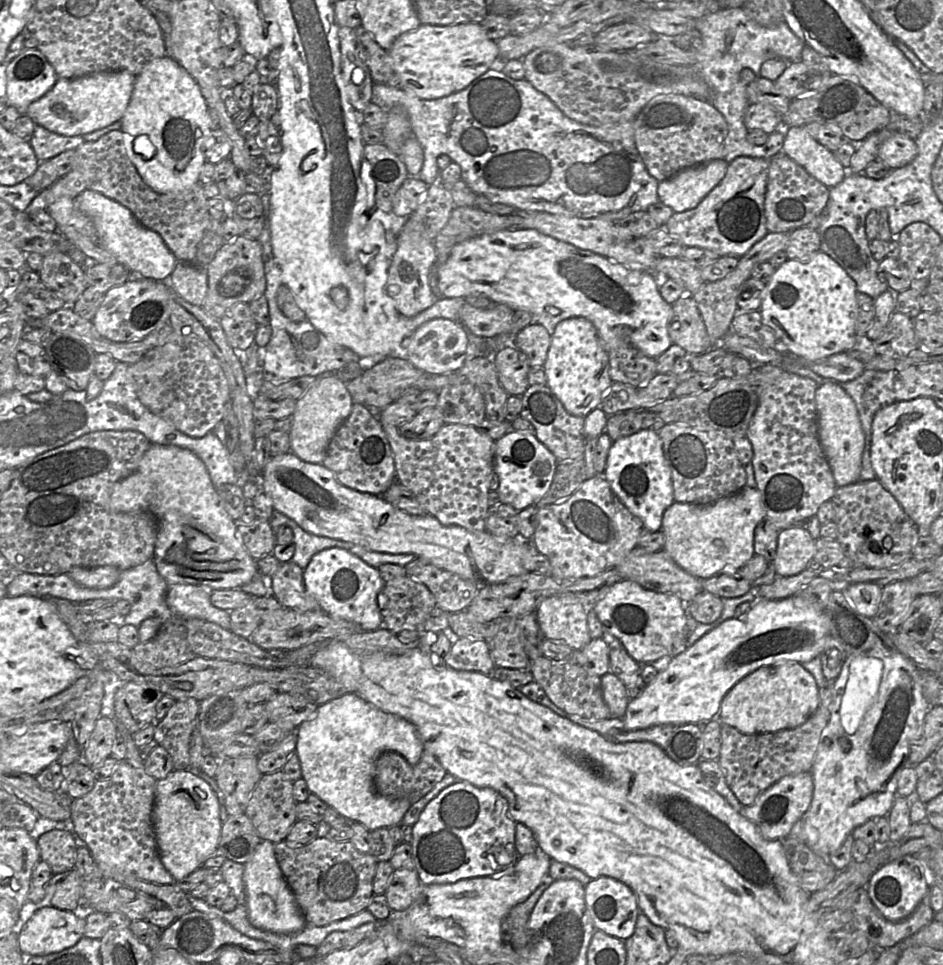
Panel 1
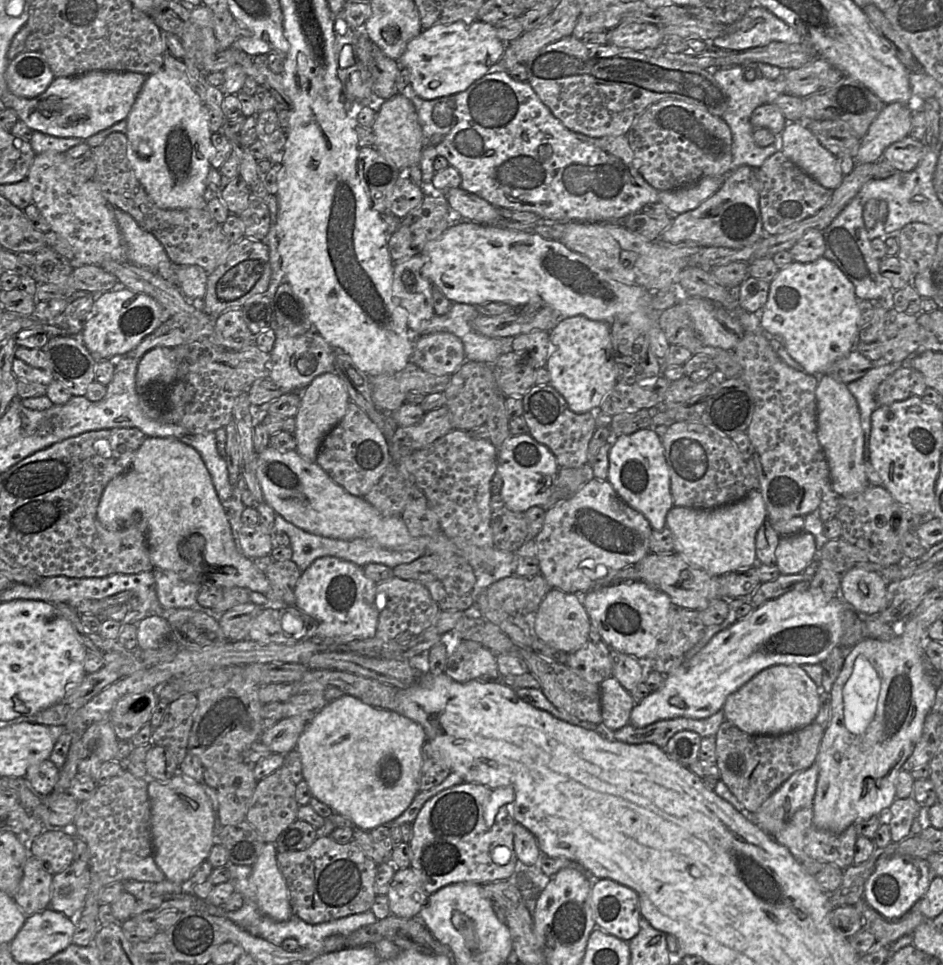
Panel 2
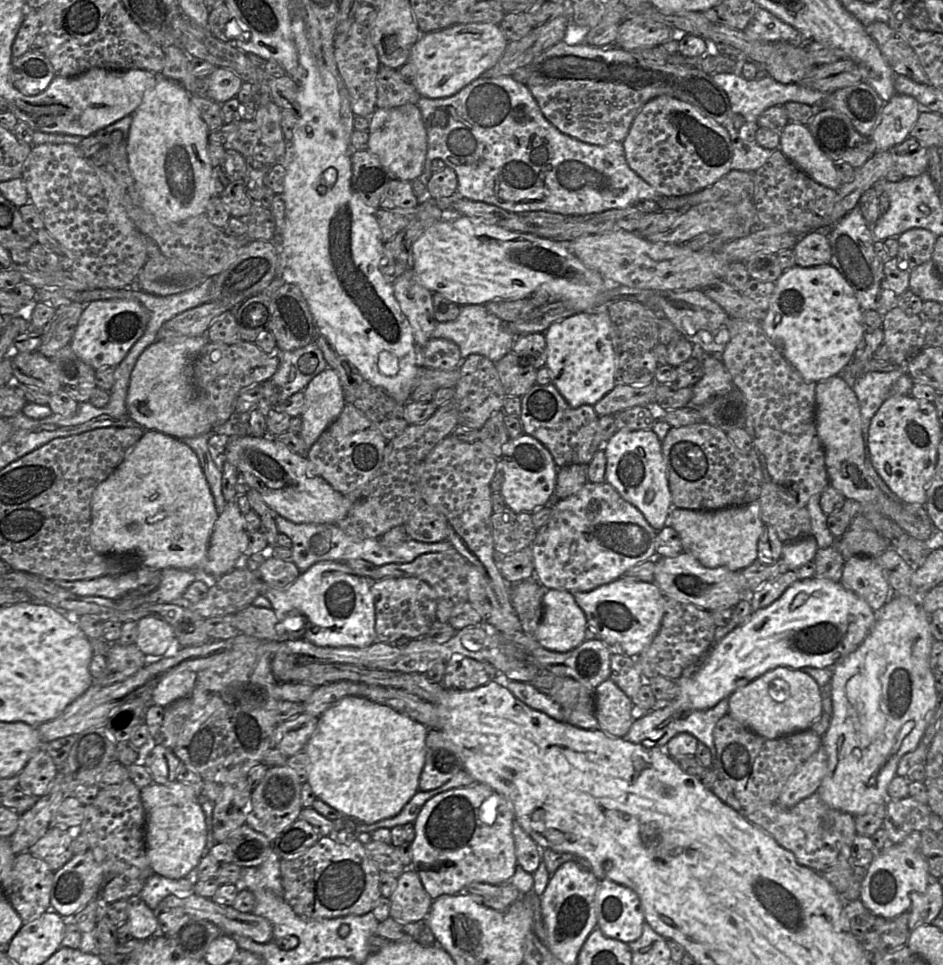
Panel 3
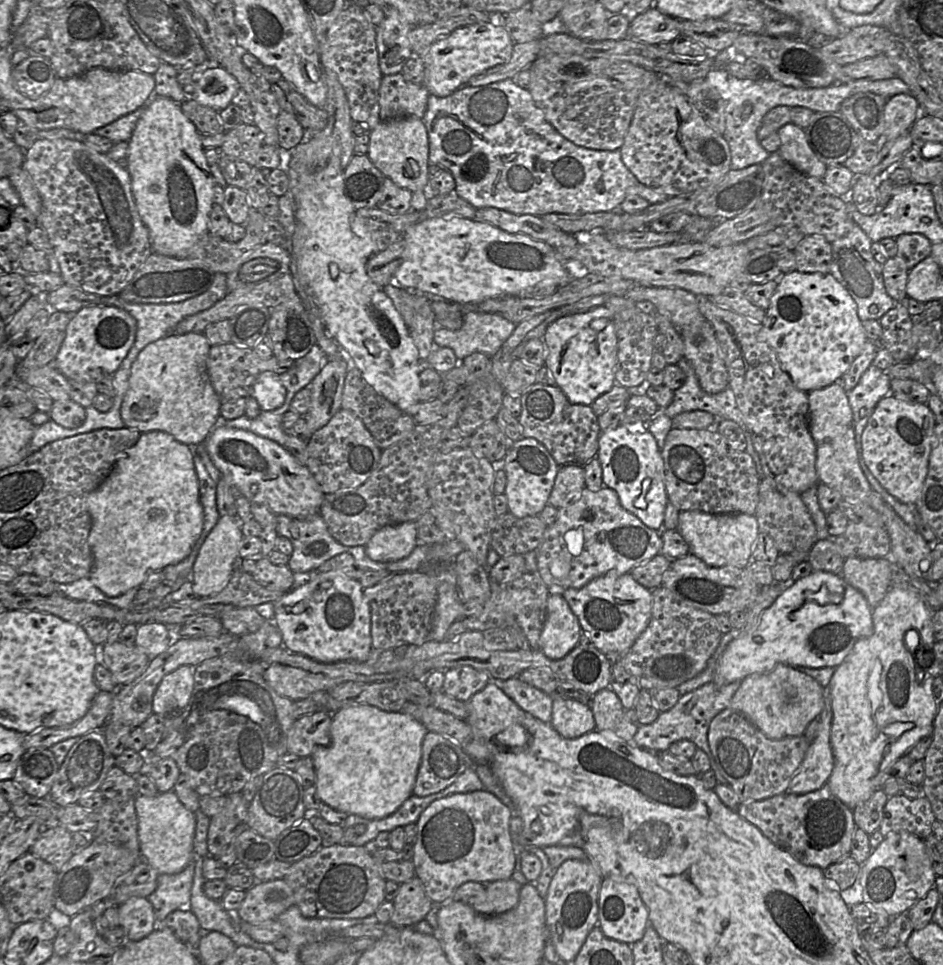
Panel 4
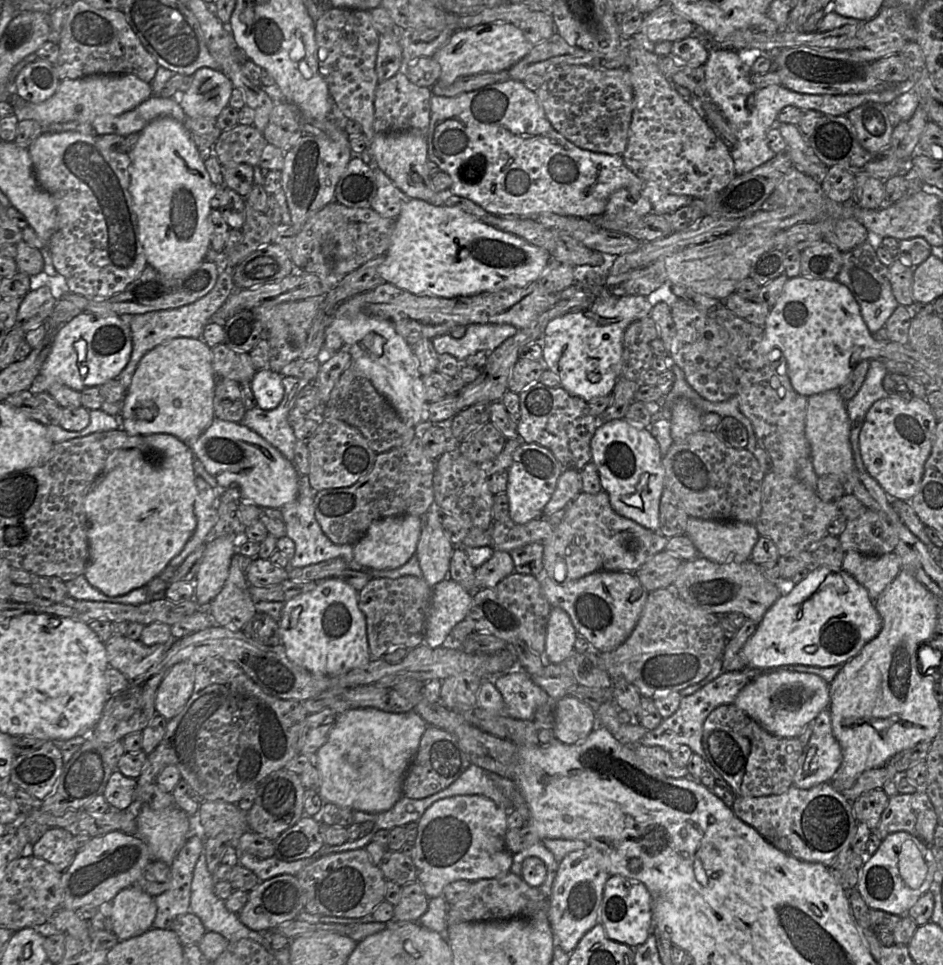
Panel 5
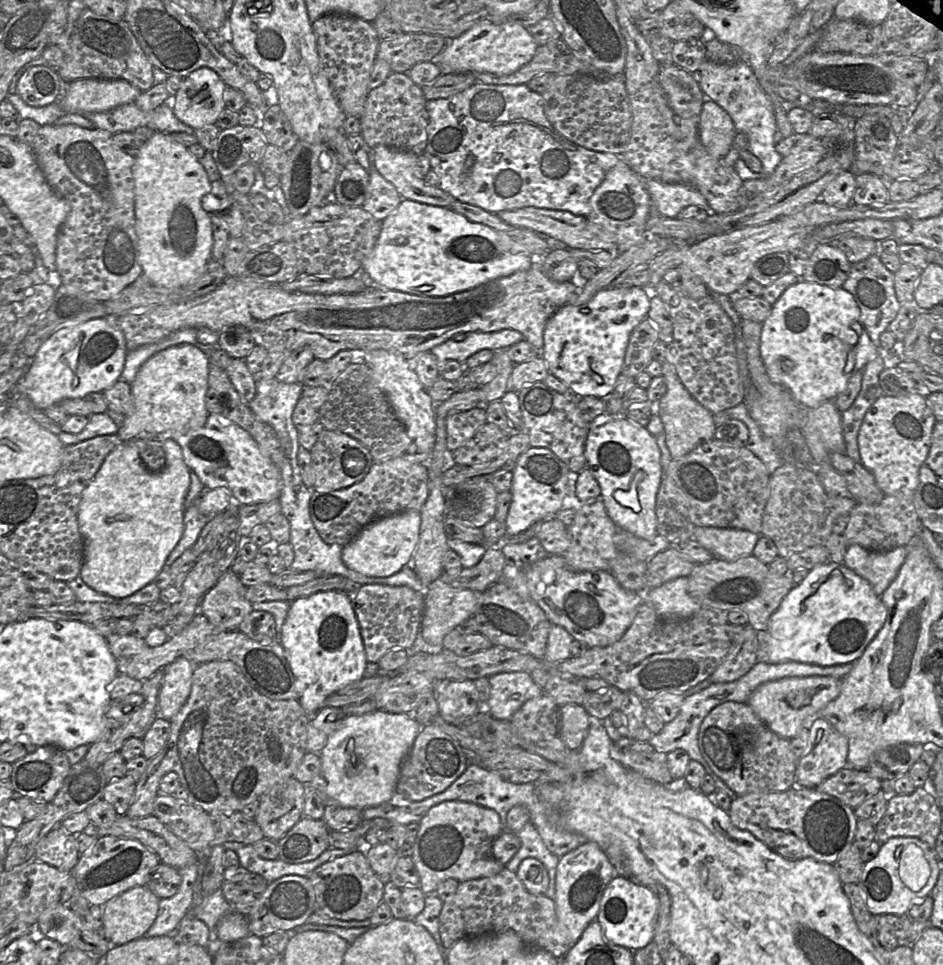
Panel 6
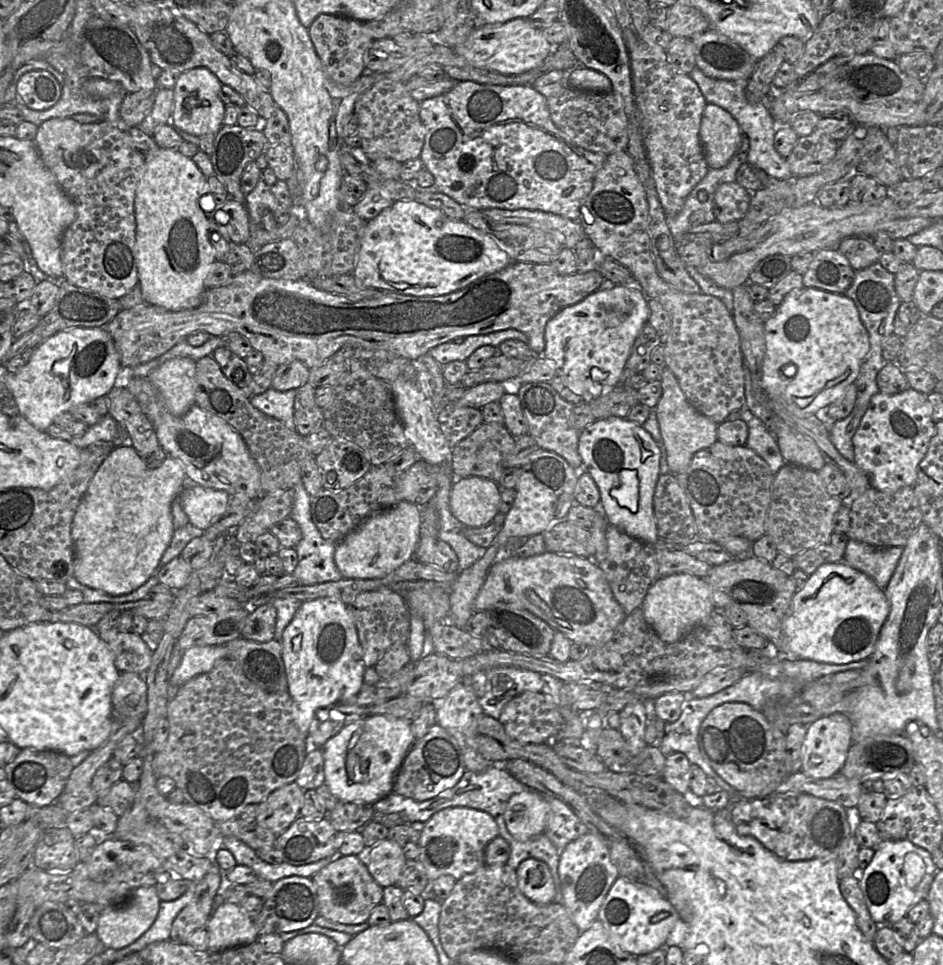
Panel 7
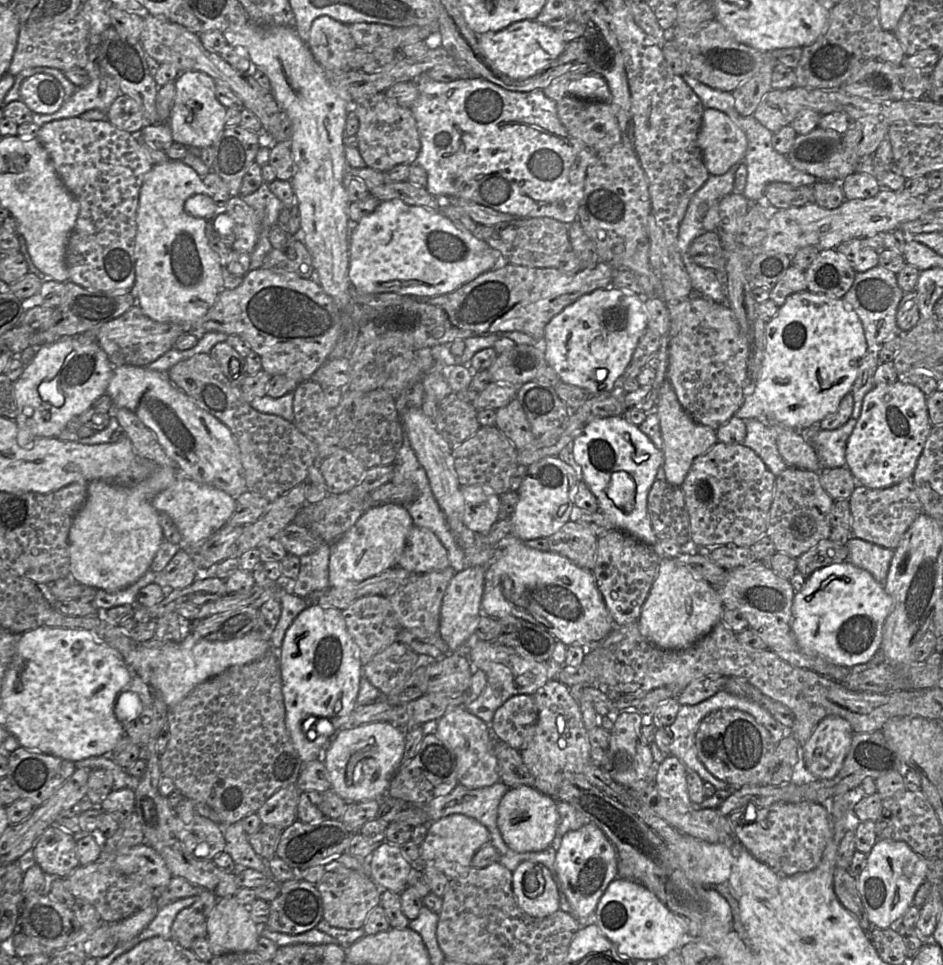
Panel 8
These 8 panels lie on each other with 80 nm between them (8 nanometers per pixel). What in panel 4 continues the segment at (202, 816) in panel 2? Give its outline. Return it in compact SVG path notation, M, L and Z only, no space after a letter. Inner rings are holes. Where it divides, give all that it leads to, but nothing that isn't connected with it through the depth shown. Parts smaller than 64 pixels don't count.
M163 792L154 797L138 794L135 797L138 819L138 839L141 859L144 859L159 874L177 874L189 863L196 828L195 813L180 802L175 792Z

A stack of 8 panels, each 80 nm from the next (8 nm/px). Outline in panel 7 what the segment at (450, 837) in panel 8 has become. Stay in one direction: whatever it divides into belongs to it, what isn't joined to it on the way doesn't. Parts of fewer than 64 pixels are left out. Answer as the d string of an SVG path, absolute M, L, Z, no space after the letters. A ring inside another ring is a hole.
M468 807L445 808L424 823L417 844L417 860L429 882L443 875L451 875L459 880L485 866L485 848L498 835L498 825L489 813Z

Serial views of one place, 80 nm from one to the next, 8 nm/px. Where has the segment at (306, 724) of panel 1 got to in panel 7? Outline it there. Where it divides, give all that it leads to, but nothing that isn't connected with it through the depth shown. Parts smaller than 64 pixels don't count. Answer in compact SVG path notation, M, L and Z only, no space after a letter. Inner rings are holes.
M382 714L345 726L322 748L325 783L341 802L374 804L393 792L395 777L415 742L411 722Z

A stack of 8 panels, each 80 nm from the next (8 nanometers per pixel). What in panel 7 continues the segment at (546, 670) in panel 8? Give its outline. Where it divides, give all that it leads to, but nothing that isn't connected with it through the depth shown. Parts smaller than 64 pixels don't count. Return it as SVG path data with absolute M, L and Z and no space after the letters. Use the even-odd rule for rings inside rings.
M496 667L486 671L485 694L479 698L483 713L499 719L505 705L515 696L526 691L541 692L542 675L515 667Z

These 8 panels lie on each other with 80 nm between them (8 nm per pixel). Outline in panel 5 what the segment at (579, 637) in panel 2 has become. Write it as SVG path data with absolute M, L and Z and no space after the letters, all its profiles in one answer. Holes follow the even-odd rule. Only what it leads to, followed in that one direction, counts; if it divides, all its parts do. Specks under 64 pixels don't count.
M552 607L547 624L544 659L560 664L574 651L578 633L569 615L561 608Z

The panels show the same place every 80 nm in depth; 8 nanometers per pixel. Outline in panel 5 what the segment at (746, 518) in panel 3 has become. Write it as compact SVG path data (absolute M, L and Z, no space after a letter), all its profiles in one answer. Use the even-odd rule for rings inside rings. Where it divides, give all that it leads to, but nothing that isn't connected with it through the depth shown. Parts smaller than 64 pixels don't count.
M689 517L686 535L691 539L699 556L717 563L743 562L751 557L760 535L754 524L739 521L703 520Z

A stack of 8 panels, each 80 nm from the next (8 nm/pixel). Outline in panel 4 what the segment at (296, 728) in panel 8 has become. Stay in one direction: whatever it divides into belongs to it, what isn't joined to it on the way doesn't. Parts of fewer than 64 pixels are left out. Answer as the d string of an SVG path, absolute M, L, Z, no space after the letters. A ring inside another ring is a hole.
M340 571L294 573L295 588L274 605L274 622L286 650L319 663L365 662L372 649L370 609L356 579Z

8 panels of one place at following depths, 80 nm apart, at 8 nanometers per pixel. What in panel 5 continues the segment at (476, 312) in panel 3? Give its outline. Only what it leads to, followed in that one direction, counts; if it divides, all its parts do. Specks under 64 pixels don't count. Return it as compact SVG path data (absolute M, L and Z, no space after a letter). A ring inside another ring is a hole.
M470 324L460 339L444 334L432 339L438 355L450 354L460 363L479 351L491 353L508 338L517 333L517 328L510 324Z

